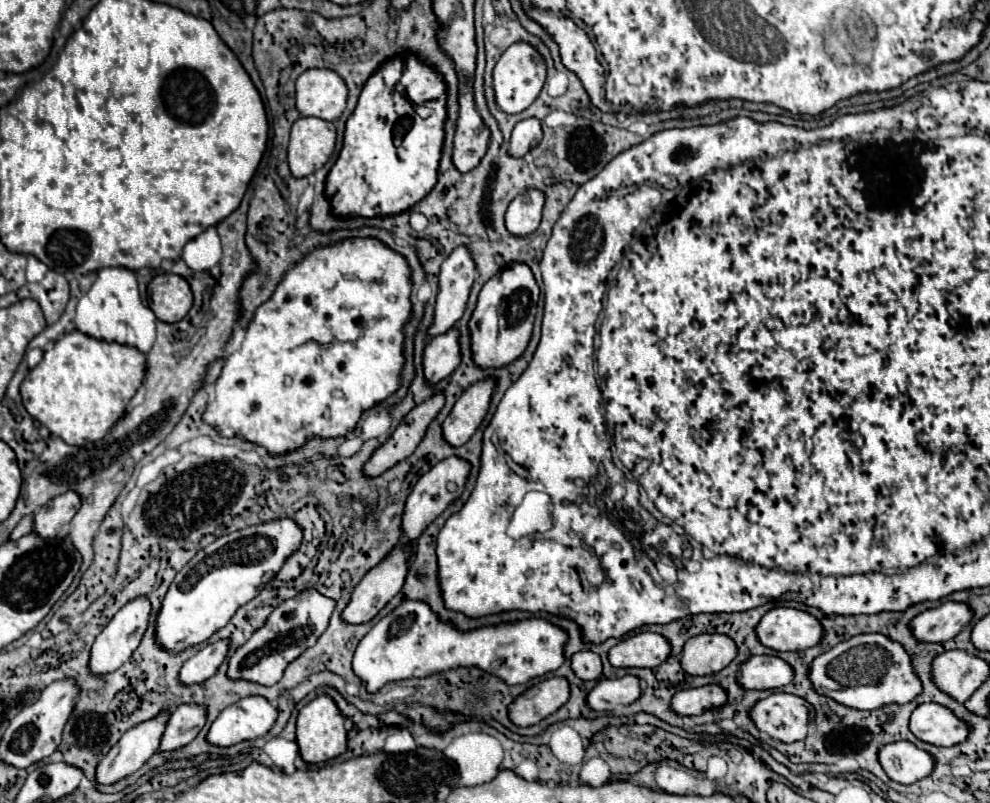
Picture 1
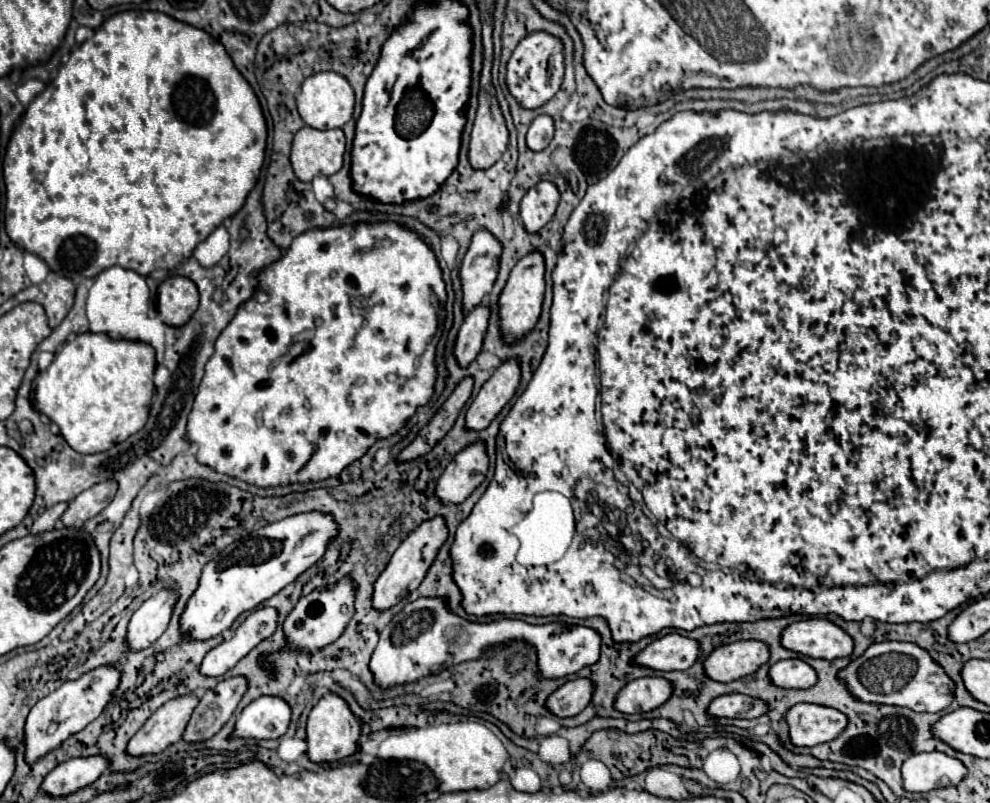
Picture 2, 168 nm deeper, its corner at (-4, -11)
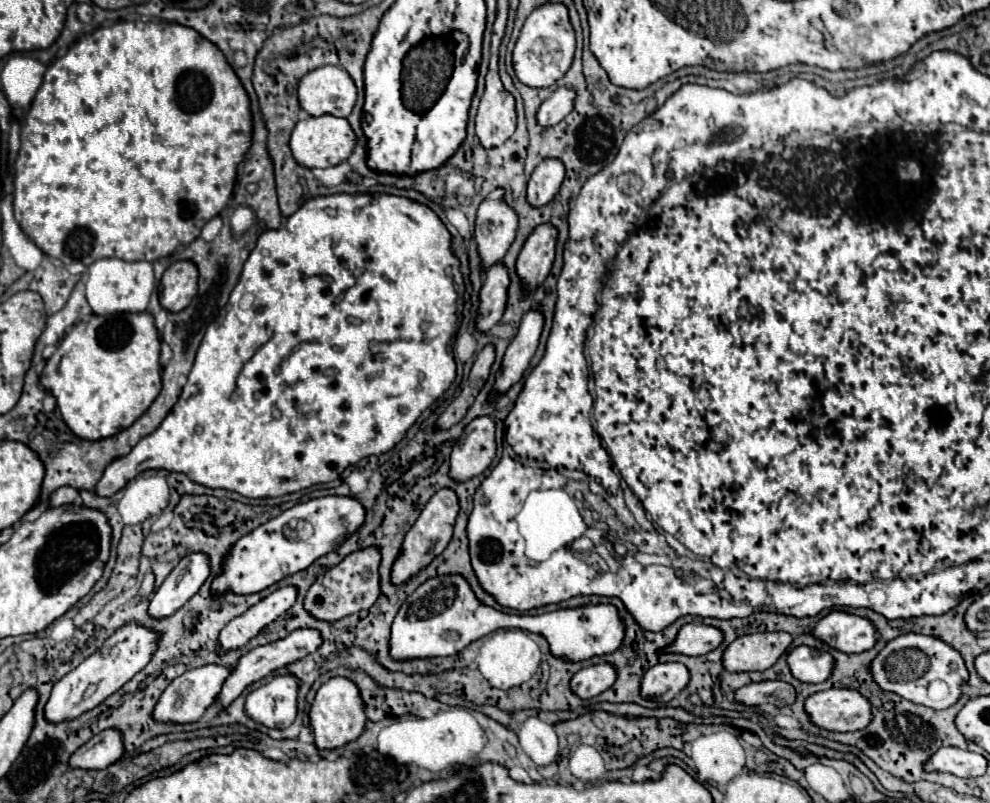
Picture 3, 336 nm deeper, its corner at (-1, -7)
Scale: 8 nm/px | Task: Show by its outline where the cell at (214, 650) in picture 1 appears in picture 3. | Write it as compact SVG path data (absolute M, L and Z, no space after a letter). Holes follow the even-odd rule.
M280 587L266 599L252 605L246 613L232 619L218 637L218 653L242 649L252 637L256 637L266 625L286 613L296 601L296 587Z

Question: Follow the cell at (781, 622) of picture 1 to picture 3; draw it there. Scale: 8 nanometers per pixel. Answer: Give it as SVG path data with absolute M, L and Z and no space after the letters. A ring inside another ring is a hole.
M844 611L828 613L814 627L810 627L808 633L842 653L862 653L876 643L874 625L864 617Z

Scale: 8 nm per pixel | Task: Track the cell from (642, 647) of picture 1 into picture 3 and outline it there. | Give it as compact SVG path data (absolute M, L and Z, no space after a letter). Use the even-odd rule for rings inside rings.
M688 623L684 625L674 641L660 649L658 653L682 653L682 655L706 655L708 651L716 649L722 643L722 633L716 627L702 625L702 623Z

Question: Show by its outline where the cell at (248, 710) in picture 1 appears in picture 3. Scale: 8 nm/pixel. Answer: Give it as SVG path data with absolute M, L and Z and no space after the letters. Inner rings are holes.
M278 675L246 697L246 715L268 729L286 729L296 717L298 679Z

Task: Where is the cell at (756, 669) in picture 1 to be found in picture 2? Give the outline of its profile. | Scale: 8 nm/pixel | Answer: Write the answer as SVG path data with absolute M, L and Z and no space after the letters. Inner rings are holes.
M785 659L771 665L771 681L785 689L809 689L817 683L817 671L801 659Z

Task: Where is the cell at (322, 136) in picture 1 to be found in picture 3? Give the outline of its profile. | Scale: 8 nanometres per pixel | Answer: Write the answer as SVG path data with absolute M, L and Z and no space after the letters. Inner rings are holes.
M332 115L308 117L304 121L298 121L292 131L292 137L290 137L290 149L292 149L294 159L298 161L298 165L308 167L308 169L344 163L350 157L354 143L356 143L356 137L348 125L348 121L340 119L340 117L332 117Z

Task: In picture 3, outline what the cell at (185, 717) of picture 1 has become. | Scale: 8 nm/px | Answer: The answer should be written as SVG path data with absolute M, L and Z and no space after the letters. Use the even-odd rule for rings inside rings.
M296 629L296 631L292 631L290 635L286 635L284 639L278 639L278 641L274 641L274 643L268 643L268 645L262 645L262 647L256 647L256 649L250 649L250 651L248 651L246 655L242 655L240 661L234 665L234 669L232 669L232 673L228 675L228 679L224 681L224 685L222 685L222 689L220 689L220 693L218 693L218 701L214 701L212 709L214 709L214 711L226 709L236 697L240 697L240 693L242 693L248 685L264 679L266 675L270 675L272 671L276 671L276 669L280 669L280 667L286 667L286 665L290 665L290 663L294 663L294 661L298 661L298 659L304 659L306 655L314 653L320 643L322 643L322 637L320 637L318 631L312 631L312 629Z

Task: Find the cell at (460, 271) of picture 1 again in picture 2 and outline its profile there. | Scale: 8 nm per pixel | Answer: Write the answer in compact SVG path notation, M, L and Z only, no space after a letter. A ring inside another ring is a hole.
M487 229L475 231L459 271L465 313L469 313L473 305L479 305L485 299L485 295L493 289L499 271L501 251L503 251L501 243L491 231Z

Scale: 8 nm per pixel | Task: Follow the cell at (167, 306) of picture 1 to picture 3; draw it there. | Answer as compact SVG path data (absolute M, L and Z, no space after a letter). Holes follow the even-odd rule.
M176 261L162 275L160 305L170 313L178 313L190 305L196 291L198 291L196 265L190 261Z

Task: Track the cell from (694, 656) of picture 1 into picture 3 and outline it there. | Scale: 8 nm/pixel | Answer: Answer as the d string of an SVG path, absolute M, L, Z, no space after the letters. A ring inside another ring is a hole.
M788 633L742 635L724 649L722 667L730 673L764 671L778 661L790 641L792 637Z

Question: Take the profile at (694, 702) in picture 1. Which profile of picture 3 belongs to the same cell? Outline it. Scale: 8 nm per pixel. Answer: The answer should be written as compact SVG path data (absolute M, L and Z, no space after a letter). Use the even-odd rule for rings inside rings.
M760 681L760 683L750 683L746 687L740 687L734 693L734 701L756 707L764 703L772 703L776 707L786 707L792 705L796 699L796 691L782 681Z

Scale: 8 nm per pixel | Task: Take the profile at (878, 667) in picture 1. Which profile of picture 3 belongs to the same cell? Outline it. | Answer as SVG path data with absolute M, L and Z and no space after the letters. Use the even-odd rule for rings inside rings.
M906 633L888 641L886 647L870 663L870 675L880 689L932 709L946 709L954 705L962 695L962 687L968 681L968 671L956 649L936 637L916 633ZM930 683L932 693L928 693Z

